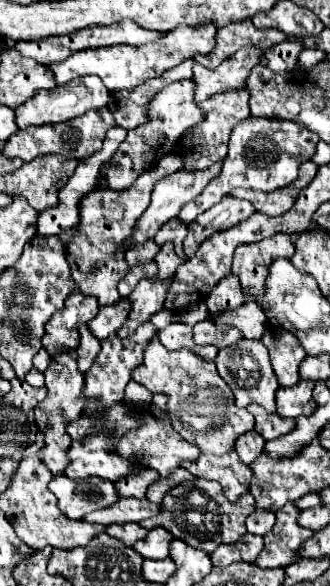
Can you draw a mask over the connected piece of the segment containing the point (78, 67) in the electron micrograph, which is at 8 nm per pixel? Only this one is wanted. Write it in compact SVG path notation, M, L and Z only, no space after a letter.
M177 26L173 30L163 32L163 38L157 42L147 42L141 46L109 46L109 48L99 48L99 50L81 50L71 54L63 62L53 62L47 68L53 72L57 86L73 80L73 78L83 78L89 74L95 74L103 80L109 92L119 92L119 90L133 90L145 80L157 78L163 74L163 70L169 70L183 60L193 58L195 54L209 54L211 46L215 46L215 26L203 26L199 30L191 30L187 26Z

